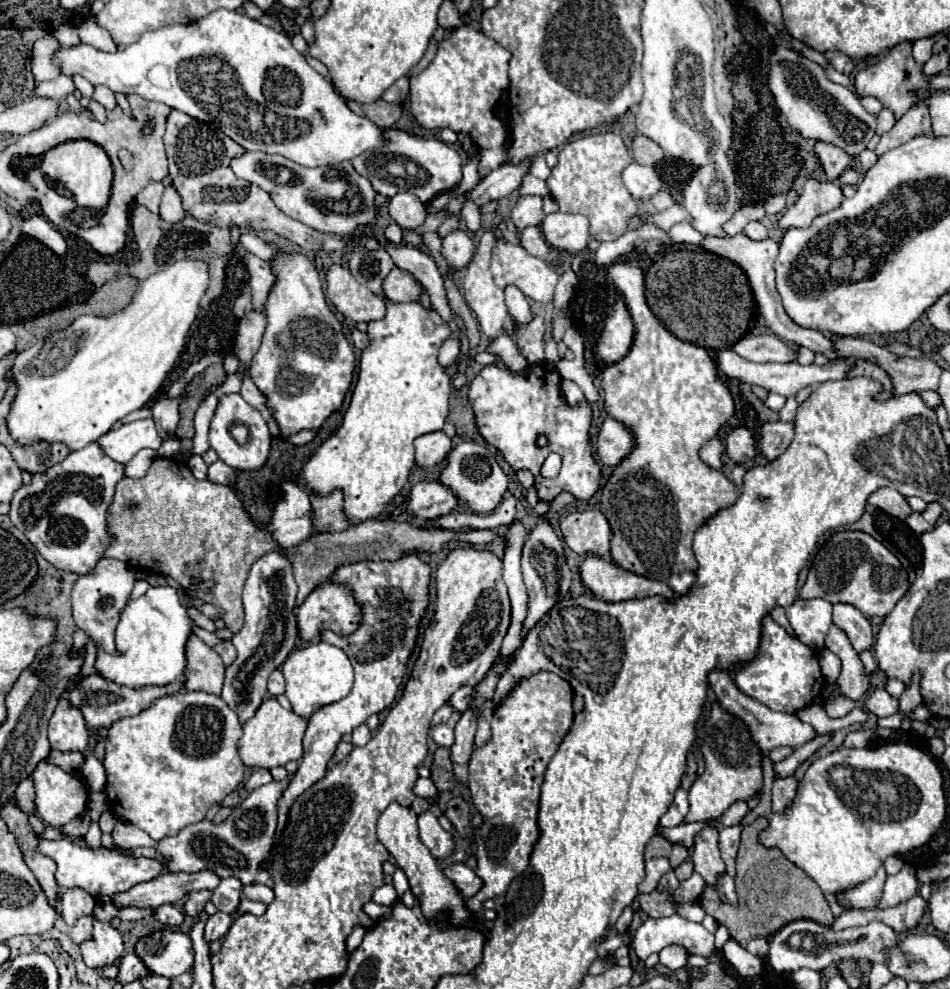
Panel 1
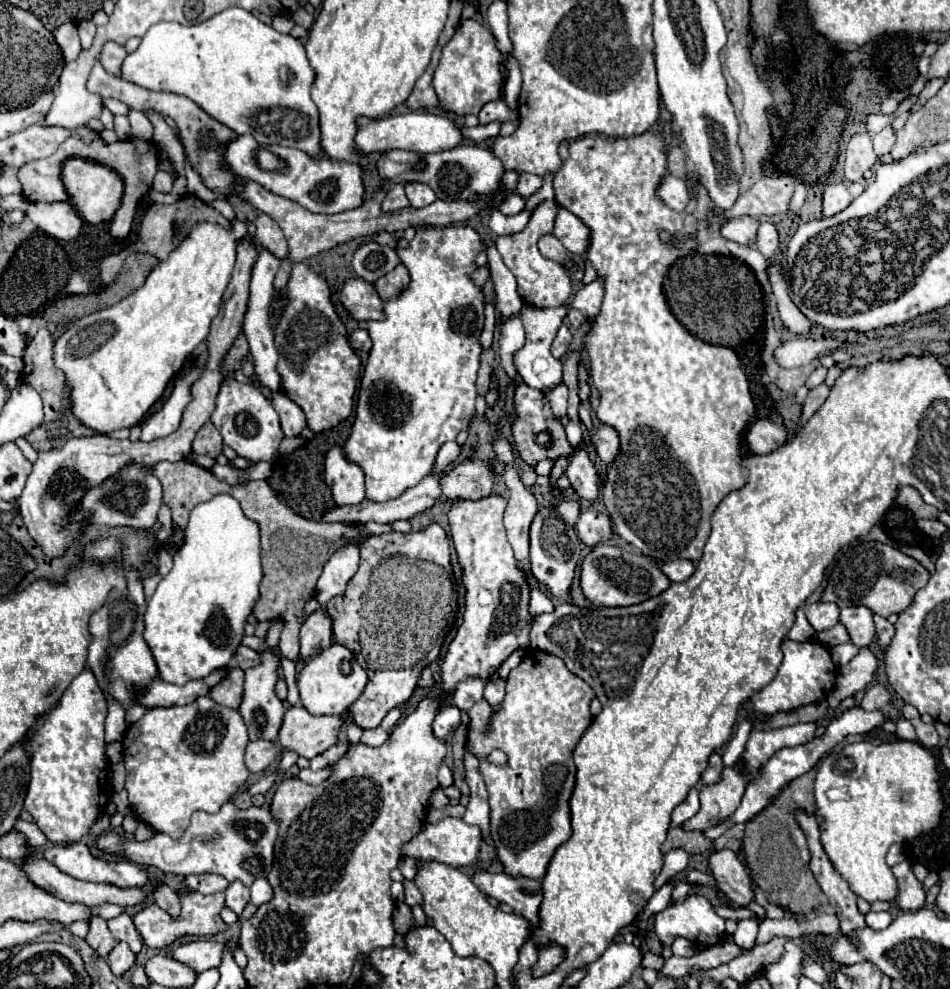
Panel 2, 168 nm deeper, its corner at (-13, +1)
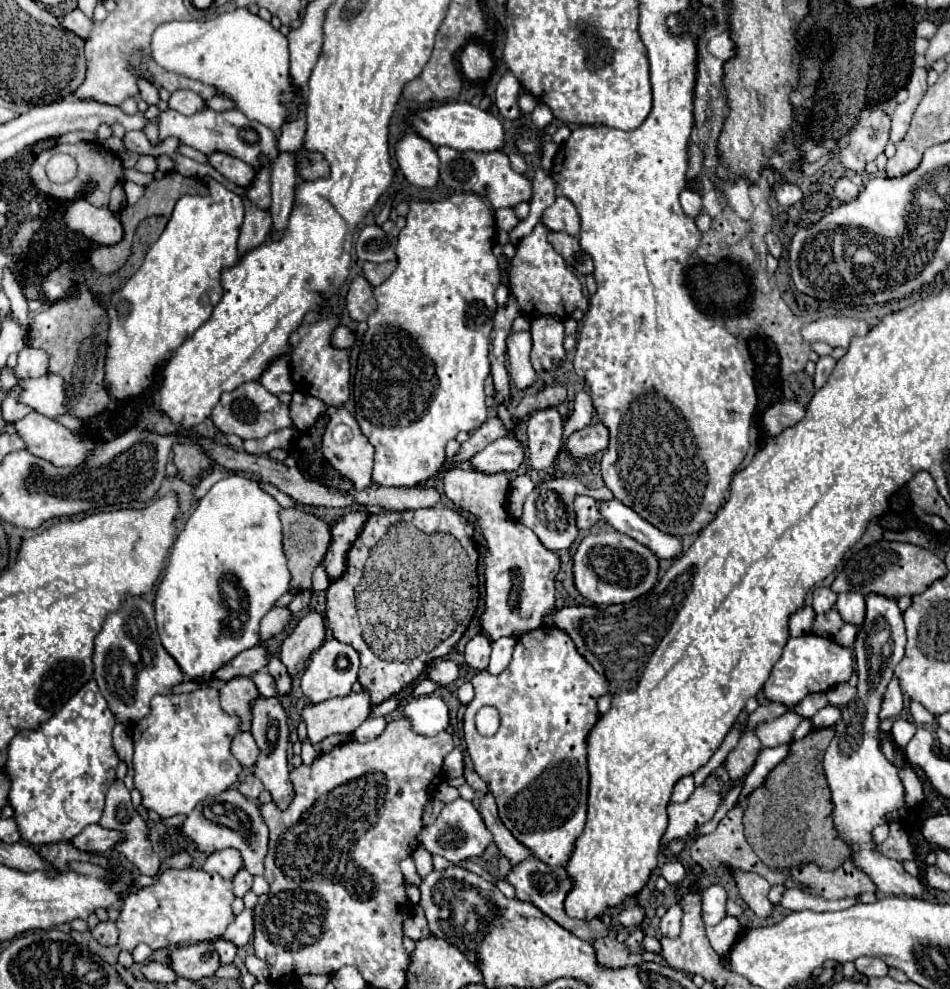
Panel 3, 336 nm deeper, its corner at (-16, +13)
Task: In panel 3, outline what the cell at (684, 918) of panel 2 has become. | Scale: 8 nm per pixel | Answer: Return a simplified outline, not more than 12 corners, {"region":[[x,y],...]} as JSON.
{"region":[[722,885],[702,891],[702,917],[716,925],[726,917]]}

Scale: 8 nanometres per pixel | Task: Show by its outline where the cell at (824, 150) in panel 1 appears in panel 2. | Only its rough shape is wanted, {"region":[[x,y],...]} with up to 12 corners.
{"region":[[857,133],[847,145],[845,177],[863,179],[877,163],[867,133]]}

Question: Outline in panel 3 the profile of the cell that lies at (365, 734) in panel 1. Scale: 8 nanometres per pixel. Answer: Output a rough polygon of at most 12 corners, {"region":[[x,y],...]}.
{"region":[[384,717],[366,719],[352,739],[366,743],[376,739],[386,727]]}

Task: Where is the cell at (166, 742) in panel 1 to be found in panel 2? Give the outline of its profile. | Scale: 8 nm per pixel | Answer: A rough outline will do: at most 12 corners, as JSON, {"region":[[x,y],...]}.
{"region":[[155,707],[122,740],[129,803],[179,839],[249,777],[237,709]]}

